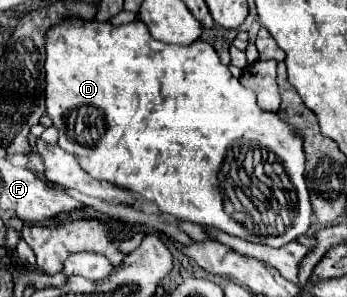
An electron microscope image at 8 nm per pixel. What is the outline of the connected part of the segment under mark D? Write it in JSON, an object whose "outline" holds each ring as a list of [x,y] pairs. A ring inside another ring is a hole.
{"outline":[[[65,16],[59,20],[59,24],[49,28],[45,36],[45,50],[47,114],[53,120],[53,126],[59,130],[57,144],[65,152],[73,154],[89,176],[129,188],[133,194],[155,202],[163,214],[169,214],[175,220],[213,226],[245,240],[265,240],[269,246],[283,246],[309,230],[311,204],[303,176],[305,156],[297,132],[289,128],[277,114],[265,112],[257,106],[253,92],[243,88],[241,82],[231,76],[229,68],[221,64],[215,48],[209,42],[195,40],[189,46],[165,44],[155,40],[141,20],[115,26],[109,20],[97,22],[83,20],[79,16]],[[241,140],[257,142],[275,152],[277,160],[281,160],[297,192],[297,208],[293,208],[293,224],[289,226],[295,226],[297,220],[305,220],[299,224],[301,228],[281,228],[281,232],[273,232],[269,236],[253,236],[245,224],[237,224],[237,220],[225,214],[217,172],[225,152]]]}

